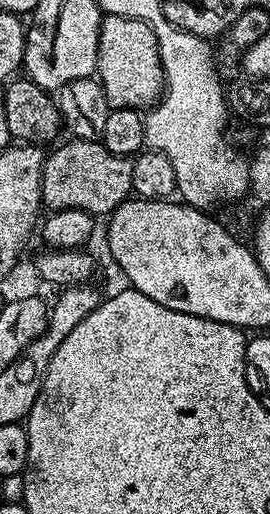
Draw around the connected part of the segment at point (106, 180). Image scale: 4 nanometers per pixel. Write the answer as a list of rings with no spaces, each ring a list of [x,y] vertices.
[[[72,137],[68,141],[69,143],[64,143],[61,147],[53,146],[51,148],[53,151],[47,152],[44,172],[42,173],[42,193],[40,194],[43,206],[49,212],[61,211],[62,209],[82,209],[93,217],[111,215],[118,205],[122,205],[124,200],[133,194],[132,159],[110,153],[97,140],[82,140]]]

